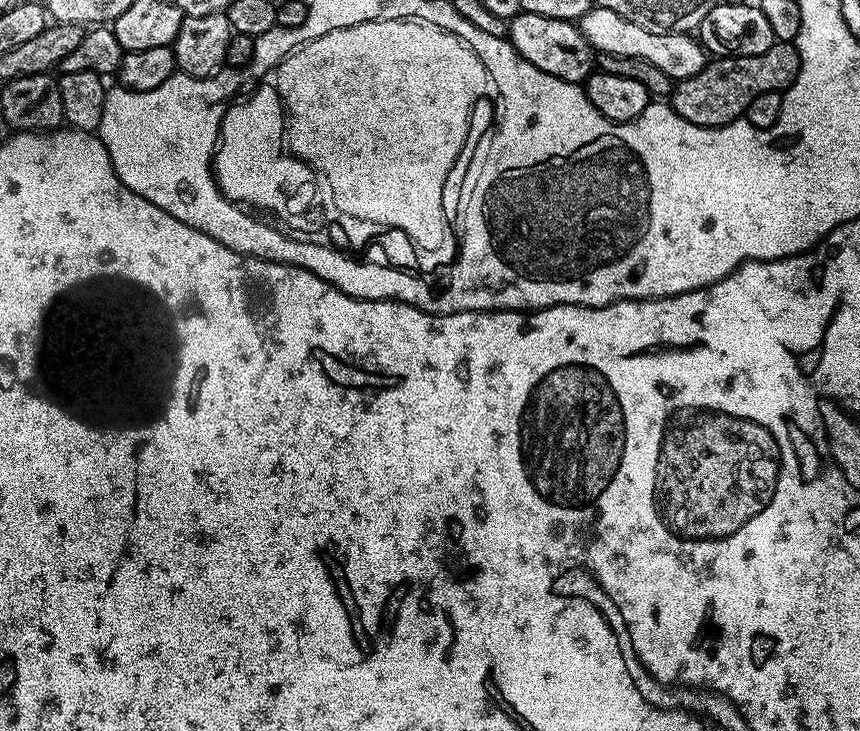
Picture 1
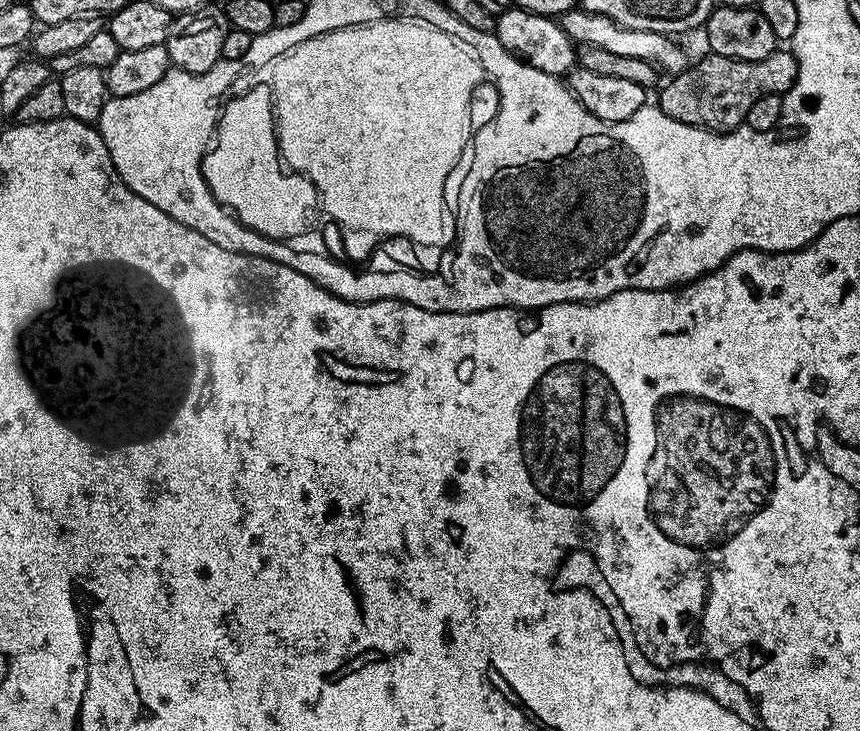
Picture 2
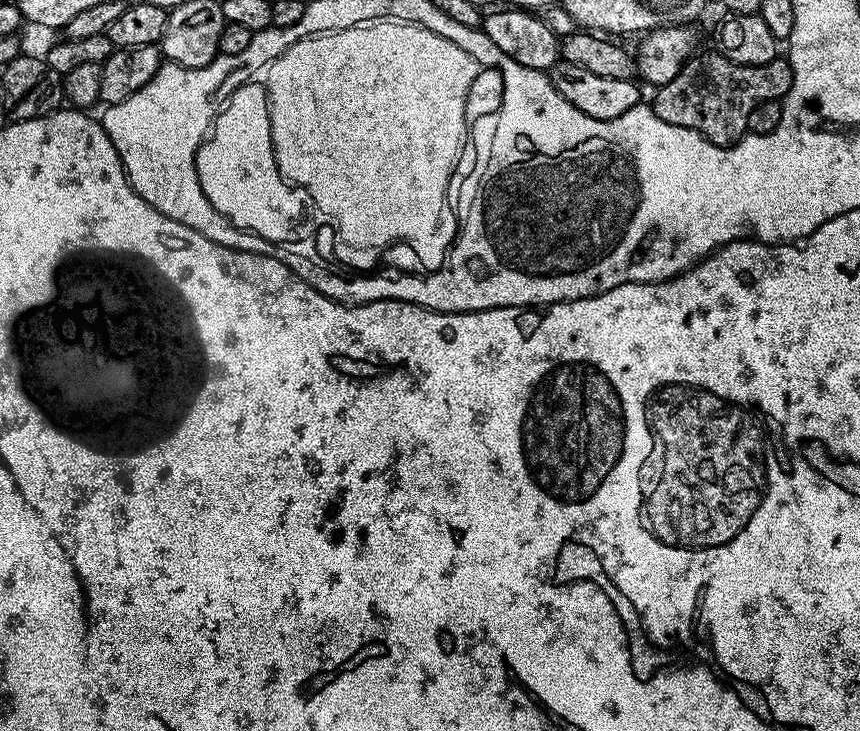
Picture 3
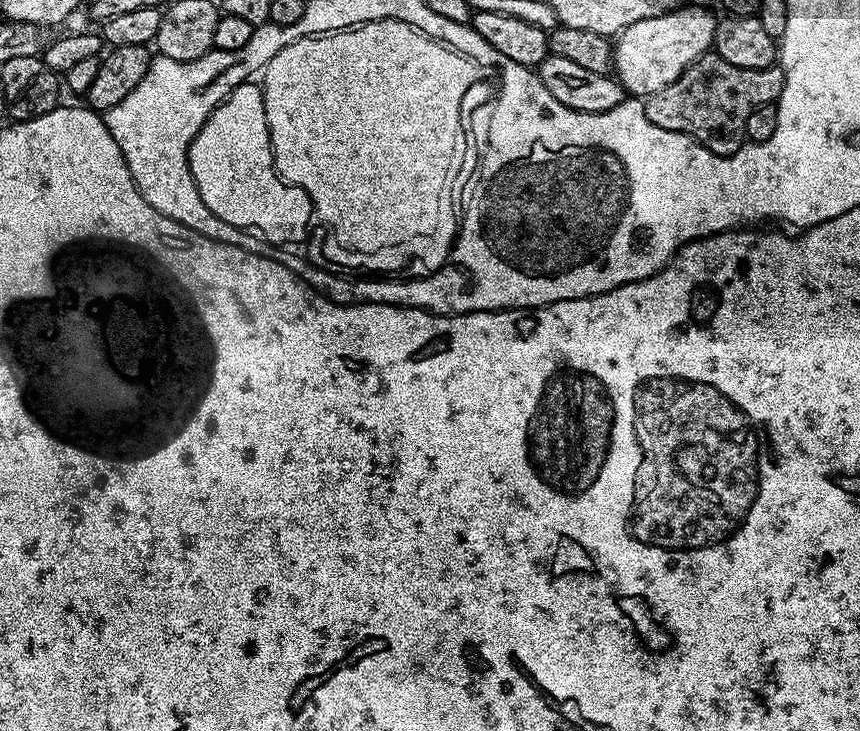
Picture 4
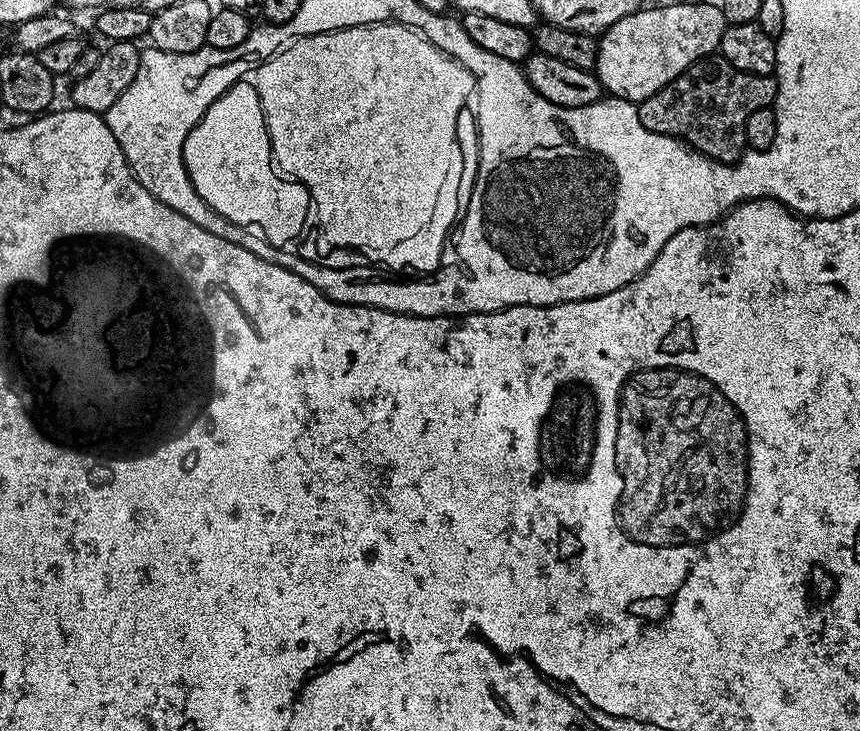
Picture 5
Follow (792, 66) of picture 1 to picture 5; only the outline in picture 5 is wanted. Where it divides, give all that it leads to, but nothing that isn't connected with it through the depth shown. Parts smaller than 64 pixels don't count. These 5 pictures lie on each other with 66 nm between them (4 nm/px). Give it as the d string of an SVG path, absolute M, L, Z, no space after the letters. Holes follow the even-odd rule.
M719 54L694 62L674 82L662 86L658 94L639 101L640 121L646 130L682 140L711 160L734 164L746 151L746 118L754 110L771 108L776 102L775 75L746 74L730 66Z

